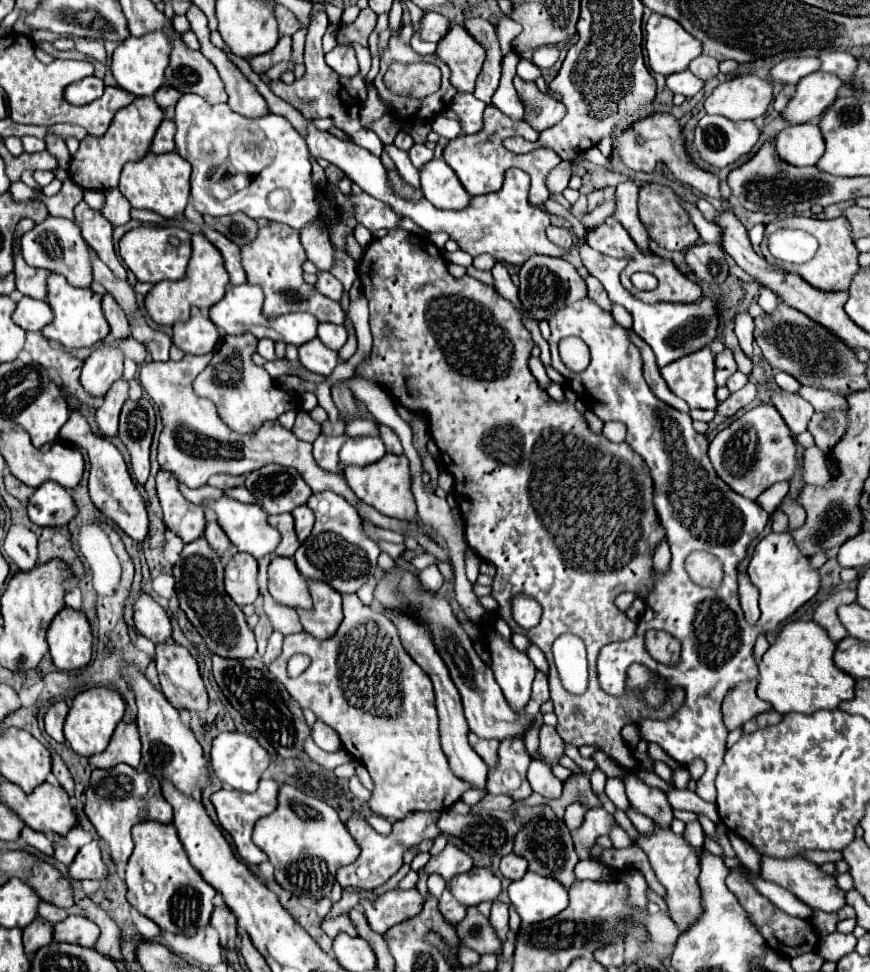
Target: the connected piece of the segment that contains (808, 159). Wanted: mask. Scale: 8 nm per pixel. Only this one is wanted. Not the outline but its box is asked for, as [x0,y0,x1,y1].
[776,122,824,166]

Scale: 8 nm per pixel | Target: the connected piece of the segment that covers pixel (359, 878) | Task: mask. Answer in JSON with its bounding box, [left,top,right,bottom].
[336,812,440,890]

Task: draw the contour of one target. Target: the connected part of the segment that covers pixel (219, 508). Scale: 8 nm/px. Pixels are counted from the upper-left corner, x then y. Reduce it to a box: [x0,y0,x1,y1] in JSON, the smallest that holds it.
[208,496,280,560]

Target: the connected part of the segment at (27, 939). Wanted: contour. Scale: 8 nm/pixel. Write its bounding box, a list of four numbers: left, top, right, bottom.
[24,918,54,956]

